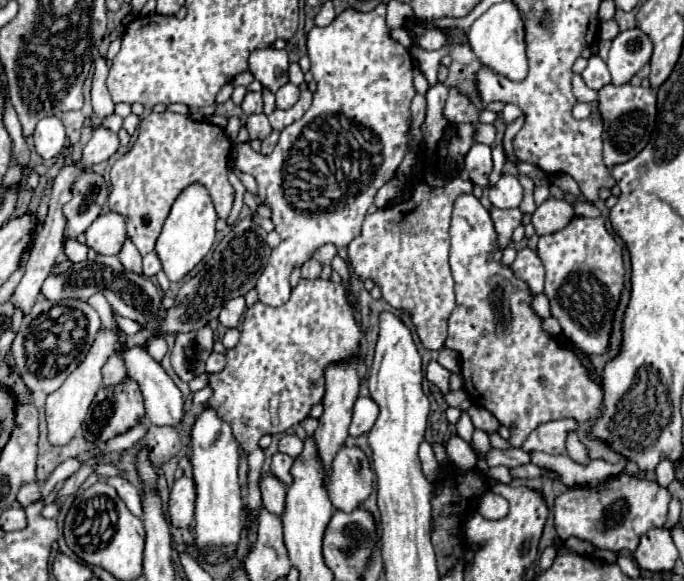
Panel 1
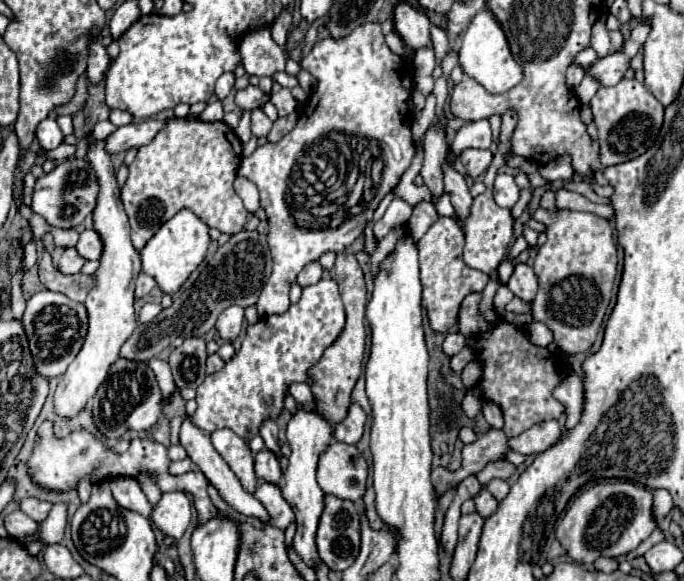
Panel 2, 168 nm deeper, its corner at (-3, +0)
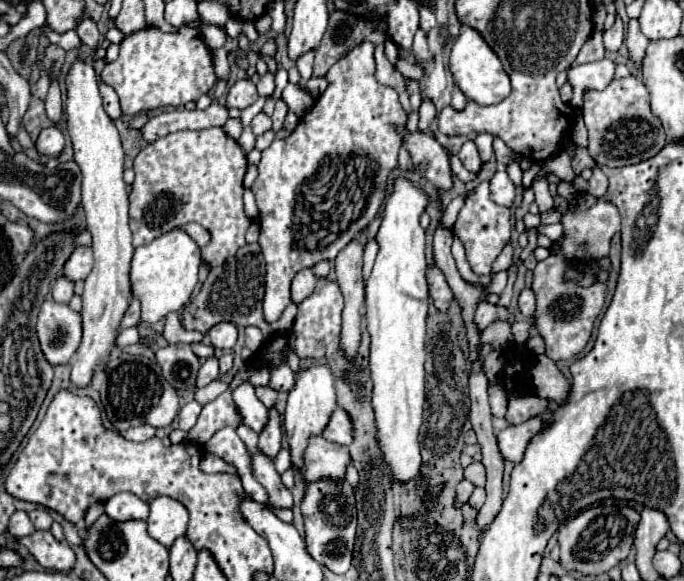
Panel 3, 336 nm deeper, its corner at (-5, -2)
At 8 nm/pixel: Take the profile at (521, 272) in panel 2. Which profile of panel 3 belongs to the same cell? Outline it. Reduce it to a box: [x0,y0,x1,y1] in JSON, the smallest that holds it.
[519,287,535,317]

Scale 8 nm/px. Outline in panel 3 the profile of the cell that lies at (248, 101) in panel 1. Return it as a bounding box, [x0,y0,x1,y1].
[227,79,257,109]

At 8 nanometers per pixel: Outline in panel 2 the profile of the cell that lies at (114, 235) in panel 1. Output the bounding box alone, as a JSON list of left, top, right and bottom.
[75,229,103,261]

